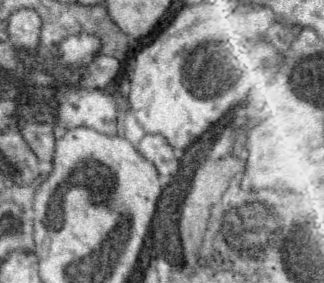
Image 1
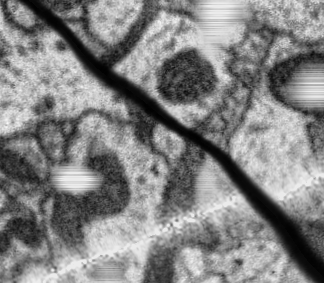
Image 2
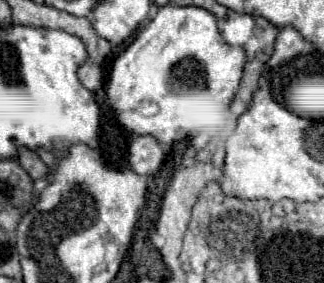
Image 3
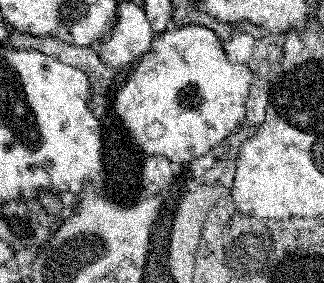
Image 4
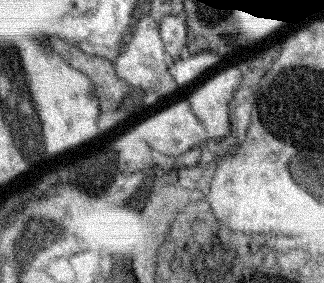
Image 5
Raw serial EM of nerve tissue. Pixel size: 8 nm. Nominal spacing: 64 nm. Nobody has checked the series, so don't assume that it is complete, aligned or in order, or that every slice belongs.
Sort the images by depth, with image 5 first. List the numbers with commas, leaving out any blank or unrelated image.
5, 4, 3, 2, 1

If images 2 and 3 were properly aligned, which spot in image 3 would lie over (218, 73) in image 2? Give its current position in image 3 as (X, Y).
(217, 71)

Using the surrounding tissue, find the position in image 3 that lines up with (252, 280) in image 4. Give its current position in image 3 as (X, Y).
(238, 263)

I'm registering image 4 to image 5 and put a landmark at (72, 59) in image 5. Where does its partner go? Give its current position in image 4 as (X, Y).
(65, 57)

